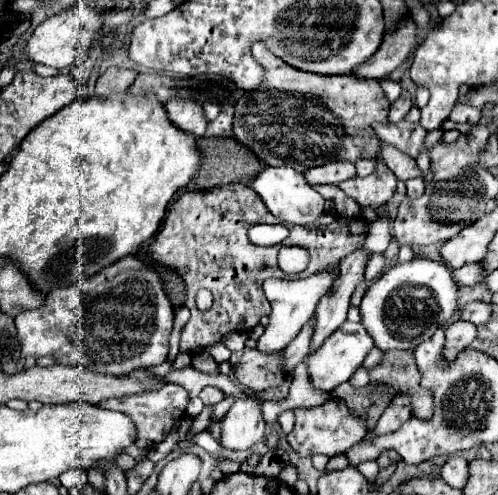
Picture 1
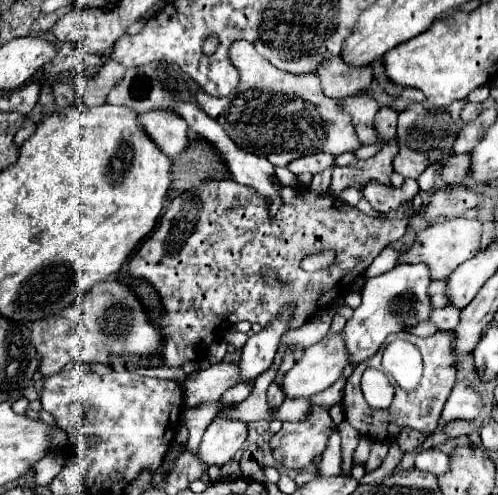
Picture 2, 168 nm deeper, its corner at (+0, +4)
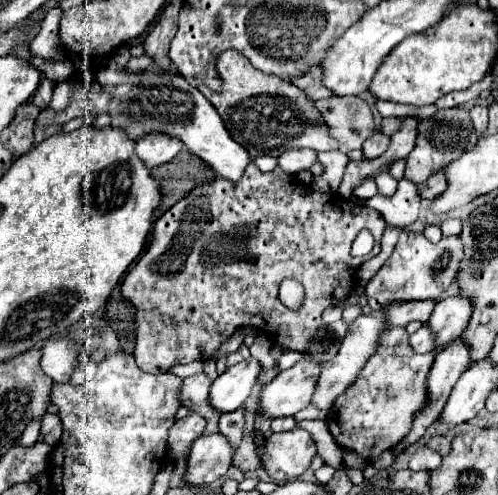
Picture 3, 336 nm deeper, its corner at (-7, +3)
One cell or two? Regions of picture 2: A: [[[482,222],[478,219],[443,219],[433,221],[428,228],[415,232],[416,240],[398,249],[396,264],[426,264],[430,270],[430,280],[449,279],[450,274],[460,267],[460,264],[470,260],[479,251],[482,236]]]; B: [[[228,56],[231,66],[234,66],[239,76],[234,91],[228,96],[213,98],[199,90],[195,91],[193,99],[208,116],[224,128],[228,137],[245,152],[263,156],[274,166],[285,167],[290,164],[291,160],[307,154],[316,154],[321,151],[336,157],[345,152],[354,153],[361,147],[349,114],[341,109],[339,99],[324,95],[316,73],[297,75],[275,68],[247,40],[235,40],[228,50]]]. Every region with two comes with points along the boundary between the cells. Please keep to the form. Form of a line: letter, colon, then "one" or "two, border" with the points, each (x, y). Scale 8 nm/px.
A: one
B: one

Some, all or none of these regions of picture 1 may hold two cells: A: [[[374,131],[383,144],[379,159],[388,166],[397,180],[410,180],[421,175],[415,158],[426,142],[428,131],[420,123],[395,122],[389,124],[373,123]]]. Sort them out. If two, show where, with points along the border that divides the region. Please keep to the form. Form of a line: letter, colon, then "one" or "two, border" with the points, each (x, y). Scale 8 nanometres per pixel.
A: two, border (383, 143), (390, 143), (414, 159)

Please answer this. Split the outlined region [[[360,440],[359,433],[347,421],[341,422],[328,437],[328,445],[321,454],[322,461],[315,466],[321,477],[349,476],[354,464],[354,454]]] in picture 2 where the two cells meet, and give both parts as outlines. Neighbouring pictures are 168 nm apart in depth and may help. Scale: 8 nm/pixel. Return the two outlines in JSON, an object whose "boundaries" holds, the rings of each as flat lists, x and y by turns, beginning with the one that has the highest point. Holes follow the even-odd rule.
{"boundaries":[[[347,421,341,422,336,428,337,433,341,438,342,464,341,475,349,476,354,464,354,454,360,440,359,433]],[[333,429,331,436,328,437,328,445,325,448,325,452,321,454,321,457,322,461,315,466,321,477,328,478,331,476,341,475,341,438,336,429]]]}

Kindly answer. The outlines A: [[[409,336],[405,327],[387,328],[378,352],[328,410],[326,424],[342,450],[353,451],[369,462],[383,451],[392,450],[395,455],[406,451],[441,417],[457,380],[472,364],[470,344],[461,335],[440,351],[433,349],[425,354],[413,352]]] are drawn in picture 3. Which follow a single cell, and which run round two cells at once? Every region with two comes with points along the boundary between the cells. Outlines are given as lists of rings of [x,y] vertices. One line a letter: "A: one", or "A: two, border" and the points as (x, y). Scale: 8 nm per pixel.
A: two, border (439, 351), (434, 357), (426, 380), (429, 405), (414, 419), (410, 430), (392, 450)

